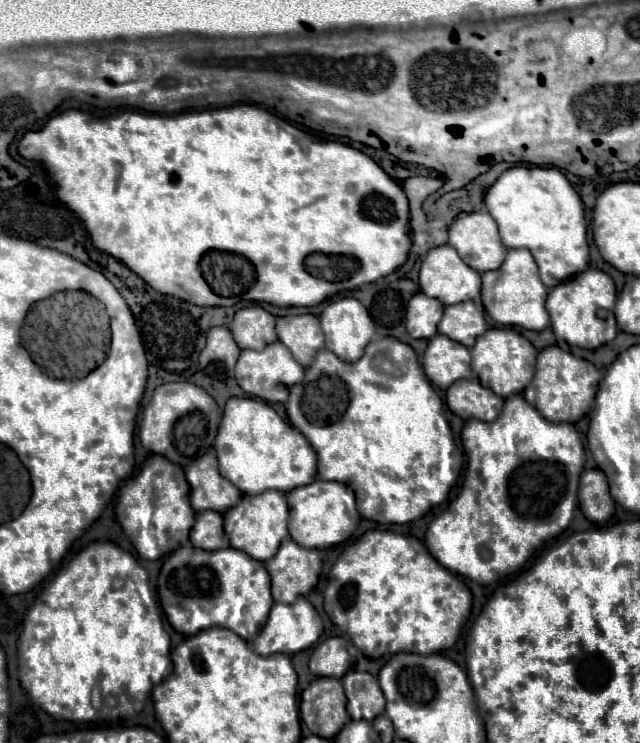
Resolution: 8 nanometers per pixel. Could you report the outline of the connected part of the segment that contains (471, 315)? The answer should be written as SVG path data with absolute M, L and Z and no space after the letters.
M460 302L444 308L444 316L438 324L438 332L464 344L466 348L472 348L476 344L476 338L486 332L486 318L480 306L476 302Z

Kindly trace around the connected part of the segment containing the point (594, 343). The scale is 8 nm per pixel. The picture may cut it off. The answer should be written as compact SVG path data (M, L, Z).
M596 268L584 270L580 276L572 276L572 280L564 280L550 290L546 300L546 310L550 314L550 326L556 338L566 340L570 346L580 346L594 350L610 340L616 338L618 326L614 316L614 305L617 299L617 290L612 278Z

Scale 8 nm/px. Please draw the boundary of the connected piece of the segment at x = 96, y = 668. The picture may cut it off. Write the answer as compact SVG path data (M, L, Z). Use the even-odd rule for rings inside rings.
M92 542L79 551L50 582L46 590L36 598L36 604L26 612L22 634L18 640L18 674L22 688L28 692L28 696L50 716L56 720L70 720L70 722L90 722L96 718L102 718L106 714L122 716L122 714L136 714L144 708L144 702L150 694L154 685L162 682L169 674L171 668L170 660L170 638L166 630L162 628L162 618L155 599L155 594L149 583L148 572L136 562L136 558L122 548L118 548L112 542Z

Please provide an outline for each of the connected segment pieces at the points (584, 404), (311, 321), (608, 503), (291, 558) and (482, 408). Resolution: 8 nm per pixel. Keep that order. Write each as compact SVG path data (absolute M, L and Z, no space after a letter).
M550 346L550 348L540 350L540 354L538 354L536 374L534 374L532 384L524 390L524 398L546 420L552 420L554 424L558 424L558 422L574 424L594 404L594 396L596 396L596 388L598 388L600 378L602 378L602 372L594 364L590 364L570 352L564 352L558 346Z
M314 314L282 316L276 320L276 332L278 340L302 366L310 366L314 354L324 348L324 334Z
M598 468L582 472L578 500L584 516L597 525L607 522L614 514L614 500L608 490L606 474Z
M284 540L276 556L266 562L266 568L272 578L272 598L292 604L318 584L322 562L318 550L308 550L294 540Z
M458 380L446 390L446 404L464 420L496 420L504 400L490 388L484 388L478 380Z

